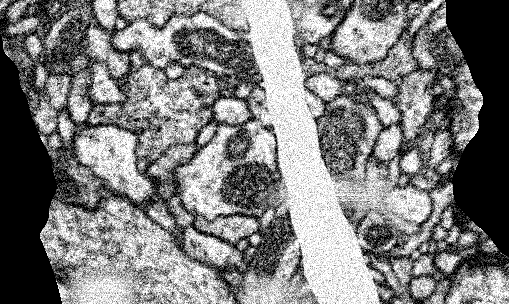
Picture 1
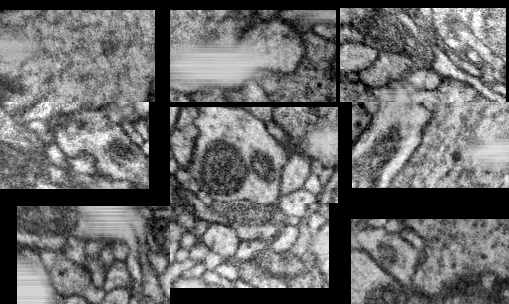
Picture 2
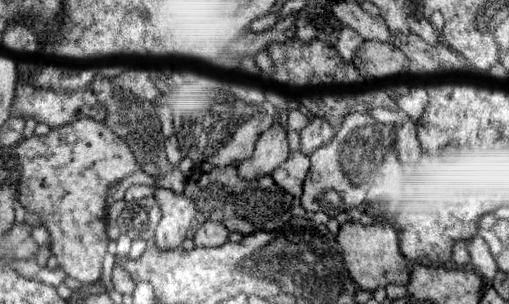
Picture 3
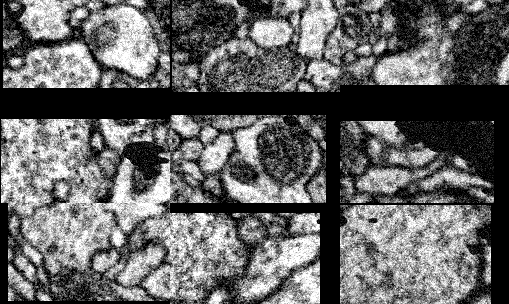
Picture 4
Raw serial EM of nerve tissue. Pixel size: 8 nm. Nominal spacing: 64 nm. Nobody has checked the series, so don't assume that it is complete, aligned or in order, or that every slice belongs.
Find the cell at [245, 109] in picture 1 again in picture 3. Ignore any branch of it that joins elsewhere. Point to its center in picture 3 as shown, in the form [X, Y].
[269, 152]

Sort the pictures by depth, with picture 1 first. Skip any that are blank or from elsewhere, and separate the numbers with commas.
1, 2, 4, 3

